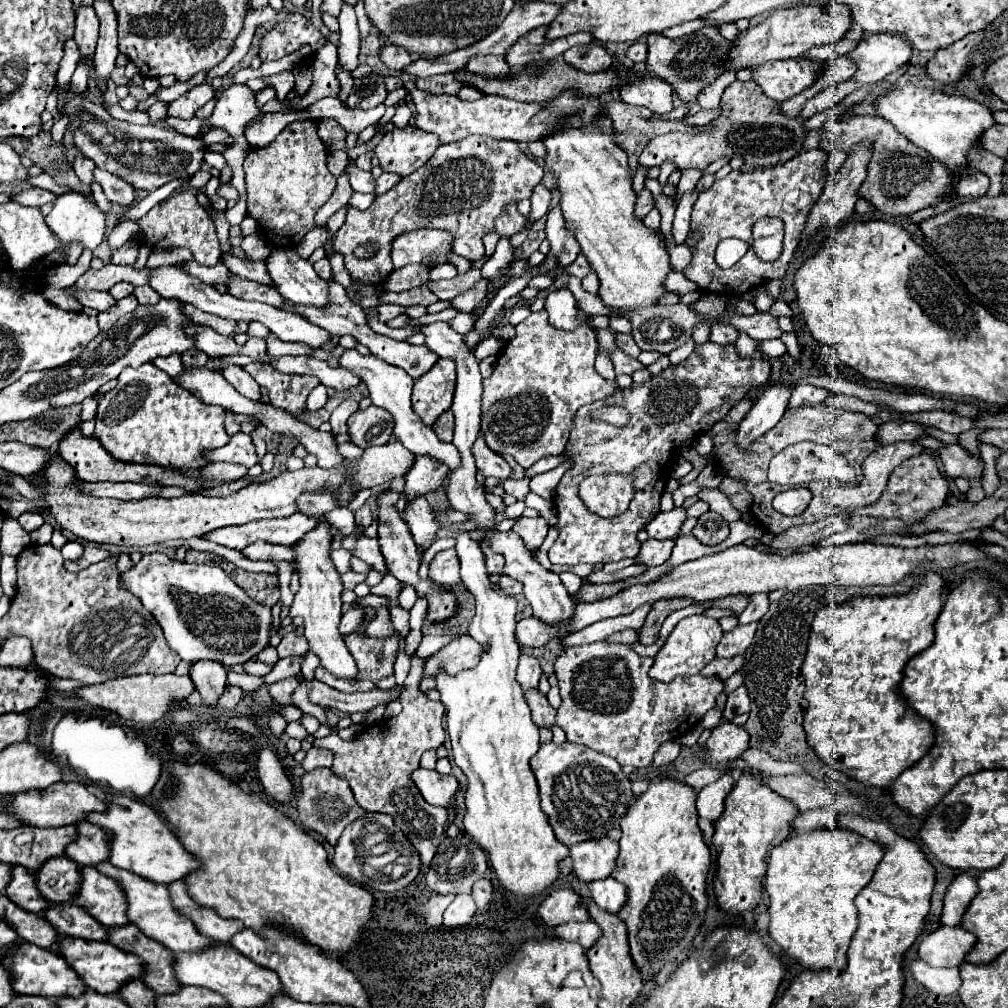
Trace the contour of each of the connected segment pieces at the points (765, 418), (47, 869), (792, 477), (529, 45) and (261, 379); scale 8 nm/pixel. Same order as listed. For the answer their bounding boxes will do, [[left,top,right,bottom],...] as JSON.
[[738,384,792,446],[34,856,80,902],[768,442,854,486],[506,26,594,70],[246,362,320,416]]

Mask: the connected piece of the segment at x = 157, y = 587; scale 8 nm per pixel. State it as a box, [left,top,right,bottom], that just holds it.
[120,552,270,666]

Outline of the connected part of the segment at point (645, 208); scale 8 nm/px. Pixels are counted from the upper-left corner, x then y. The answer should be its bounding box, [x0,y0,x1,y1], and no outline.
[636,186,654,218]

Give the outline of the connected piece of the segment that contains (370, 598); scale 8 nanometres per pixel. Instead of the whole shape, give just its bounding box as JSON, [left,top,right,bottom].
[358,594,389,608]

